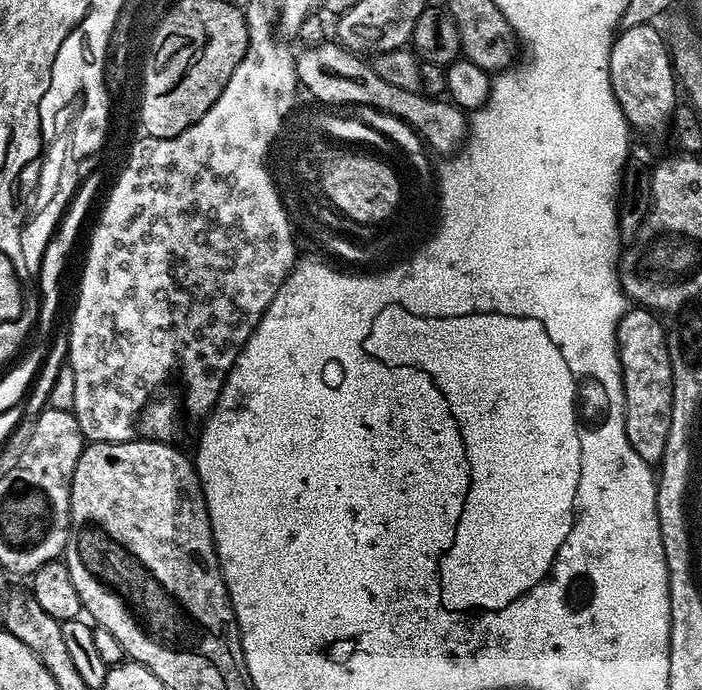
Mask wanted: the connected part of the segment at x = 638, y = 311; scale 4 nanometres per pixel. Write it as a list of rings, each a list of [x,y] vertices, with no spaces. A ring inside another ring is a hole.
[[[639,306],[629,307],[618,322],[616,331],[616,352],[620,356],[620,373],[624,383],[624,421],[626,438],[630,446],[650,465],[655,465],[666,450],[666,434],[670,430],[670,410],[672,409],[672,367],[668,353],[669,333],[660,325],[657,313]]]

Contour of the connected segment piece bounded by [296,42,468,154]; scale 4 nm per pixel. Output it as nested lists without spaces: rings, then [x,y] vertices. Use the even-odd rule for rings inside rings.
[[[339,42],[327,44],[305,47],[308,49],[304,53],[301,51],[296,57],[296,78],[299,87],[303,91],[305,88],[314,99],[321,100],[324,103],[321,105],[336,106],[332,104],[344,104],[343,106],[351,106],[365,104],[376,108],[380,112],[388,113],[407,123],[429,149],[432,147],[434,151],[444,152],[443,154],[455,153],[463,145],[468,135],[468,120],[465,113],[457,108],[455,104],[444,98],[433,98],[428,94],[402,90],[402,86],[393,86],[391,82],[386,82],[386,78],[378,75],[375,67],[367,59],[356,55]]]

